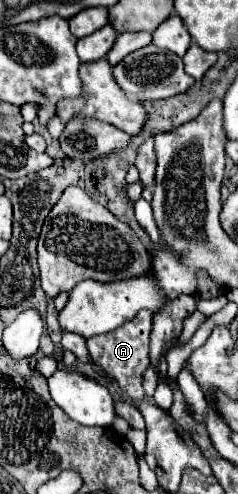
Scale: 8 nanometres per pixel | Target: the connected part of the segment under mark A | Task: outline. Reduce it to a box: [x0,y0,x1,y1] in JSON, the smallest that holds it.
[87,310,151,402]

